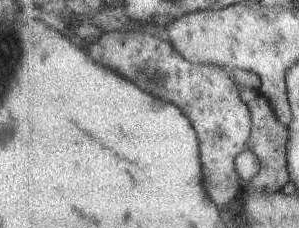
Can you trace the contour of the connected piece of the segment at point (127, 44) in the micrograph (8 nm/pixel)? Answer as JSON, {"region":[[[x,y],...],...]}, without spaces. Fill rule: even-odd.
{"region":[[[105,32],[97,43],[91,43],[89,53],[95,61],[135,81],[143,91],[179,105],[197,129],[209,195],[219,207],[229,207],[239,199],[241,179],[235,162],[238,155],[248,149],[252,113],[243,101],[241,87],[230,70],[215,64],[191,63],[171,41],[167,43],[157,36],[141,32]],[[121,51],[123,55],[119,55]]]}

